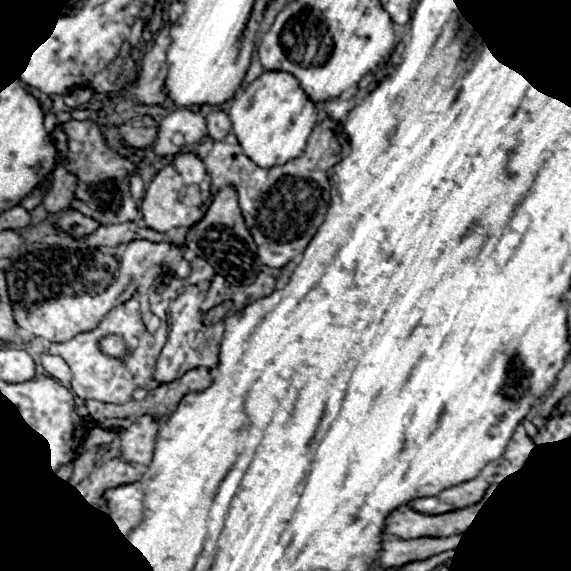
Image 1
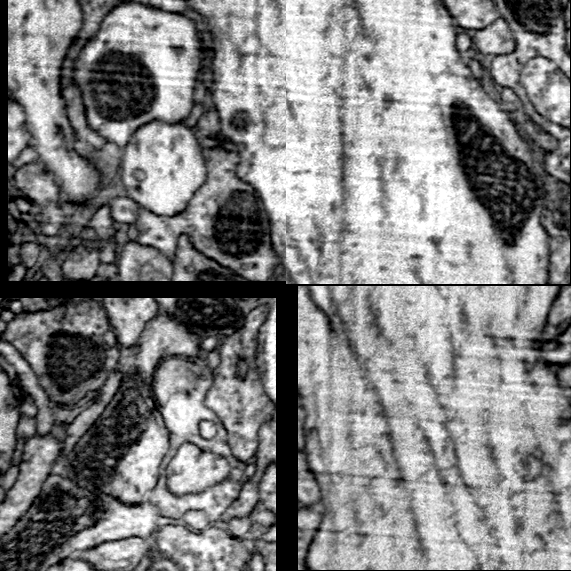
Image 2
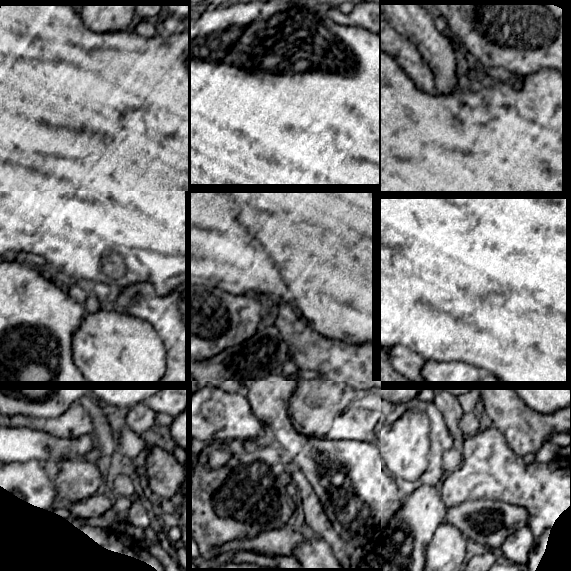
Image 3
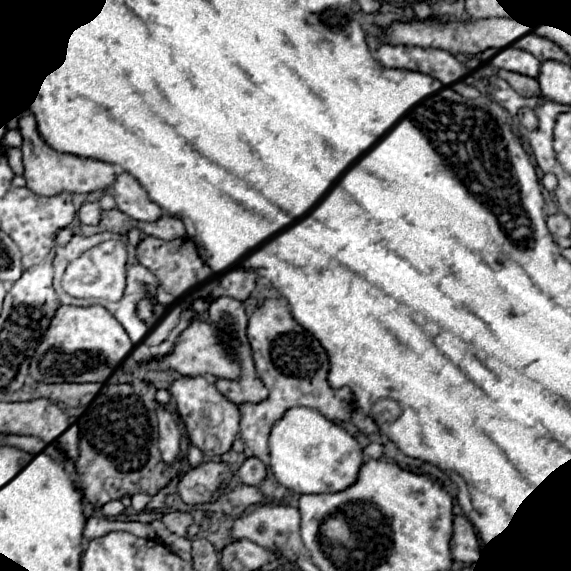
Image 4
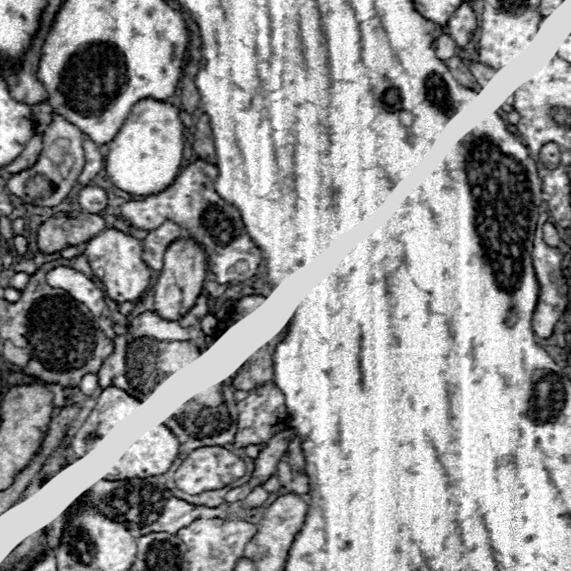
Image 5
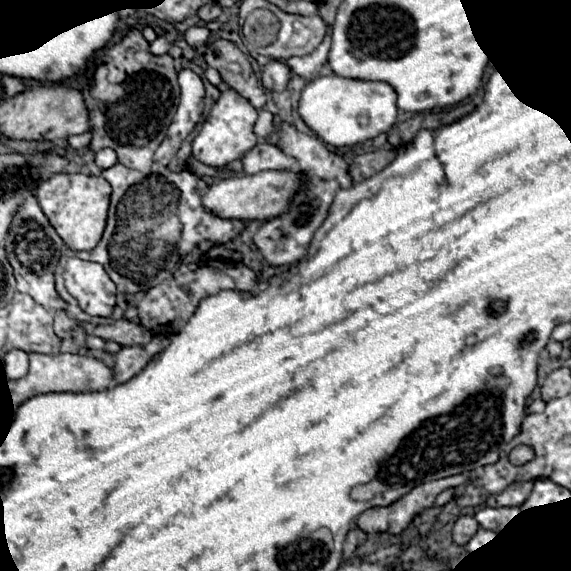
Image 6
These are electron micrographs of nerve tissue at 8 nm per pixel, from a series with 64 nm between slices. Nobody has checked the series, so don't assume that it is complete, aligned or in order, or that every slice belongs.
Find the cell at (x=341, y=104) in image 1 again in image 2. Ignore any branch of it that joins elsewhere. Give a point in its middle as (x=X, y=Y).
(x=209, y=124)

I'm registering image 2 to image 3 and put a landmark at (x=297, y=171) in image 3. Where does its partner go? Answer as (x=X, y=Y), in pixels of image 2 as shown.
(x=387, y=249)

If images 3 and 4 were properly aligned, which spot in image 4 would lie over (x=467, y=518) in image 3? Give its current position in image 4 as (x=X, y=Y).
(x=3, y=260)

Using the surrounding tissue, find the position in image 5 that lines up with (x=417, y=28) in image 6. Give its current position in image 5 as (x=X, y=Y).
(x=105, y=44)

